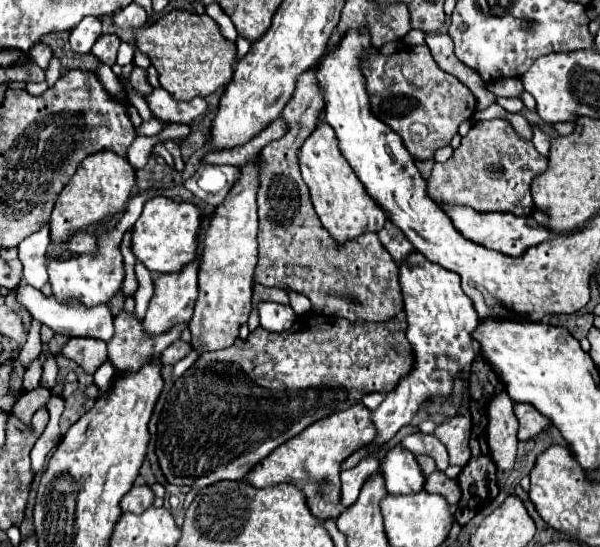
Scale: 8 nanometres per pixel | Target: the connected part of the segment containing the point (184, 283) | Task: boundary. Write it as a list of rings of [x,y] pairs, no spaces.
[[[200,257],[190,261],[186,267],[182,267],[178,273],[170,275],[156,275],[154,277],[154,295],[150,299],[150,307],[146,311],[144,329],[148,333],[162,333],[174,327],[176,323],[184,323],[192,319],[194,303],[198,299],[198,271],[200,271]]]

